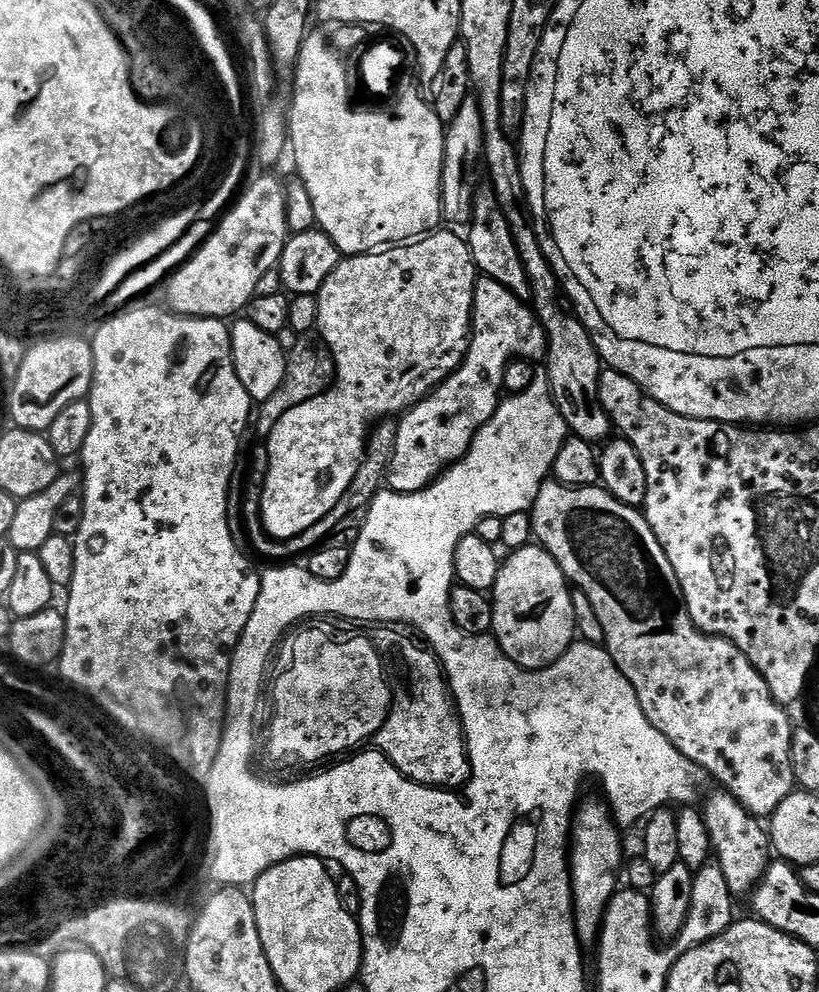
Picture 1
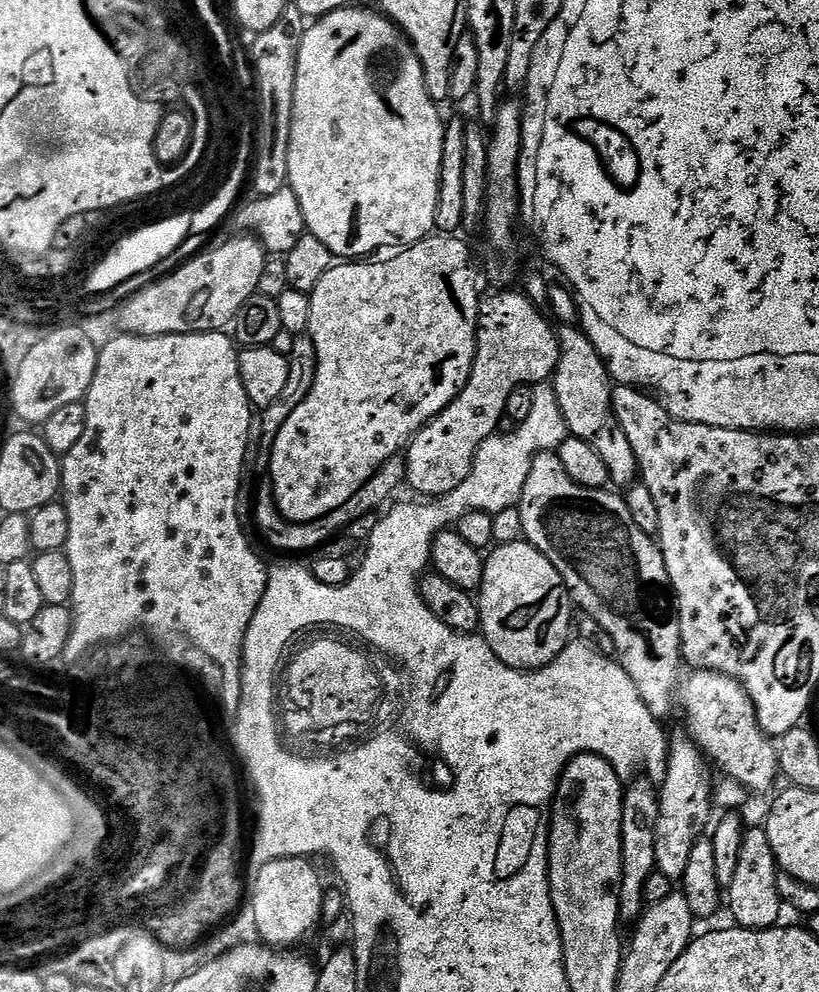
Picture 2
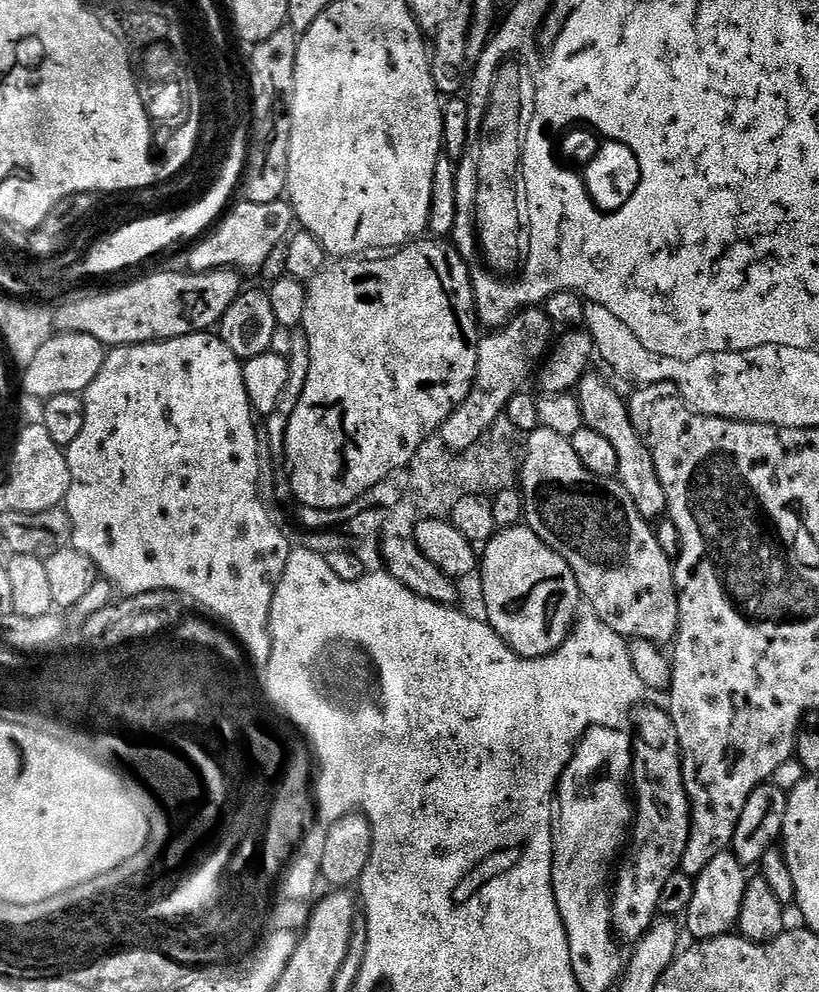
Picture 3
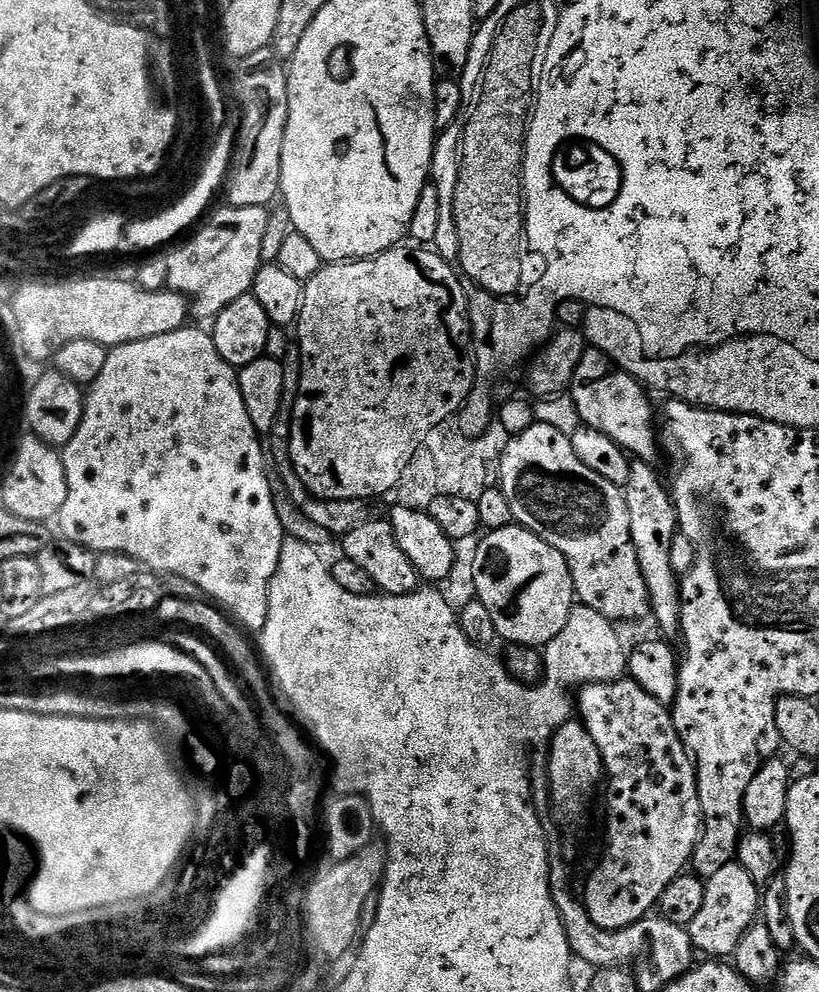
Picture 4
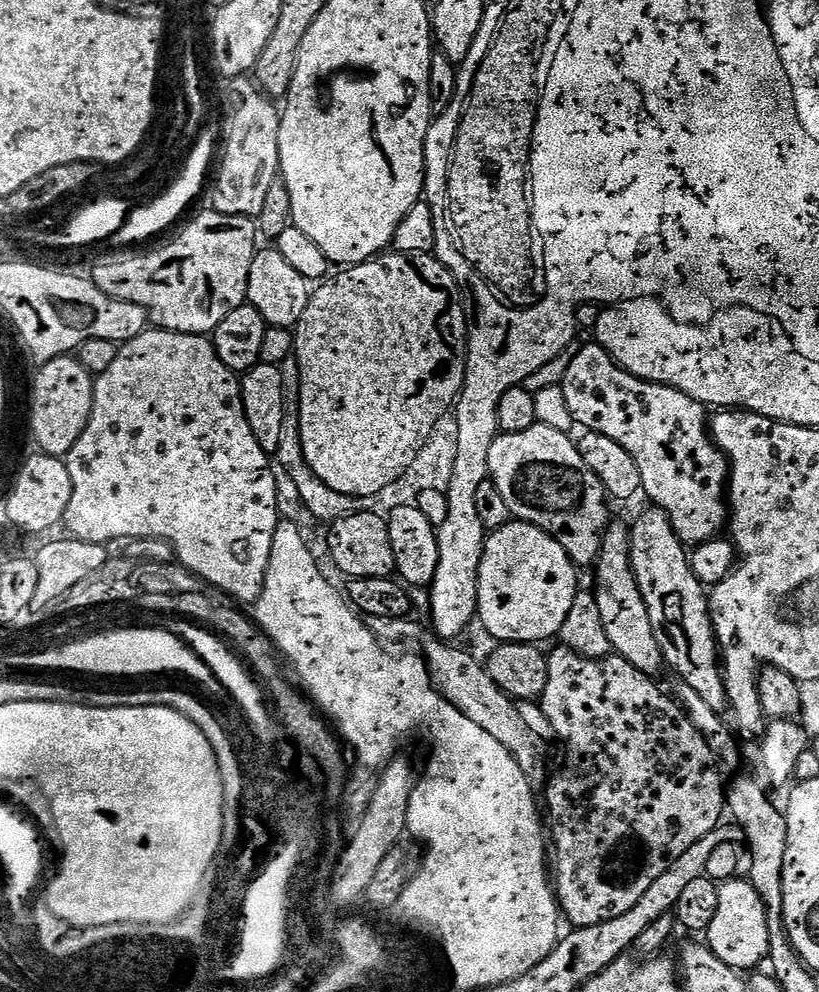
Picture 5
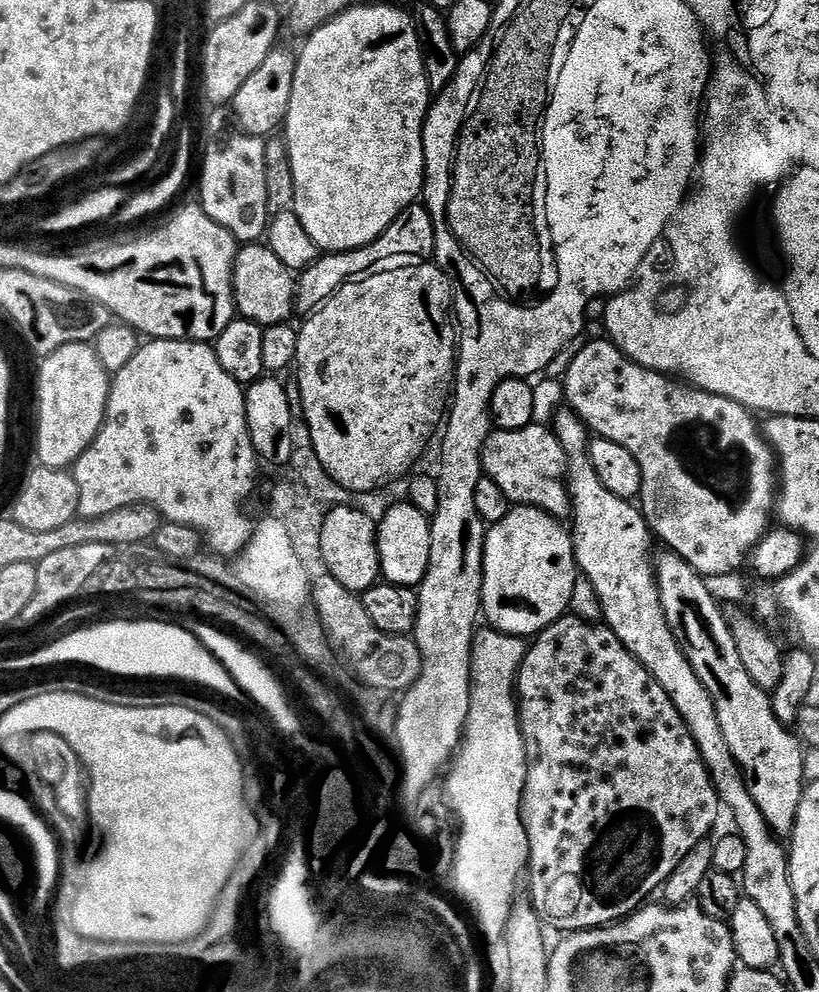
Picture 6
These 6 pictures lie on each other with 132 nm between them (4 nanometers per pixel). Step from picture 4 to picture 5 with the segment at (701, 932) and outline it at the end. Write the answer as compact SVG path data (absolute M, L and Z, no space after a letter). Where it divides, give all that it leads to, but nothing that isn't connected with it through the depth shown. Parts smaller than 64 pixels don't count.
M729 878L719 885L718 910L706 931L706 943L711 952L726 966L737 970L756 970L767 961L770 934L763 899L748 878Z

